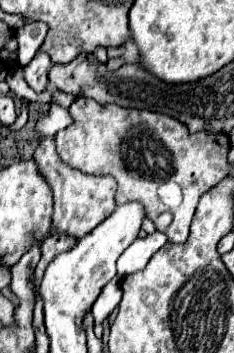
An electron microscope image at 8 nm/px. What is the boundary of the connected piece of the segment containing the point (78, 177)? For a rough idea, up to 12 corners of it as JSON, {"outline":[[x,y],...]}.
{"outline":[[45,138],[33,160],[53,228],[81,238],[115,210],[111,176],[79,172]]}

